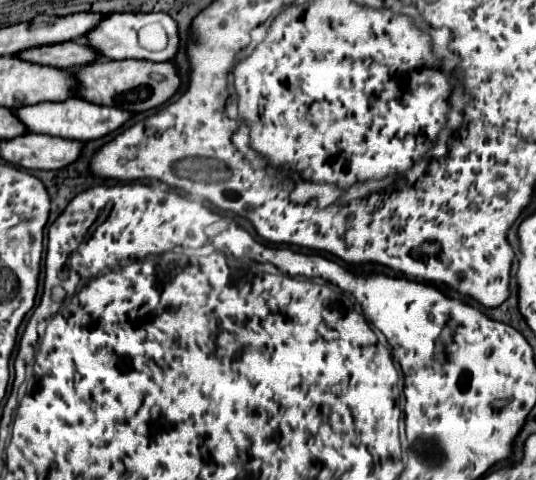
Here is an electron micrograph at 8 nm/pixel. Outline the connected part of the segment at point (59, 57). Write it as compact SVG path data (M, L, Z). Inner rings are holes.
M60 42L60 44L50 44L50 46L36 46L36 48L28 48L20 54L16 54L16 58L34 62L34 64L44 64L44 66L54 66L60 70L70 70L70 68L78 68L78 64L90 64L94 62L98 56L84 46L82 42Z

